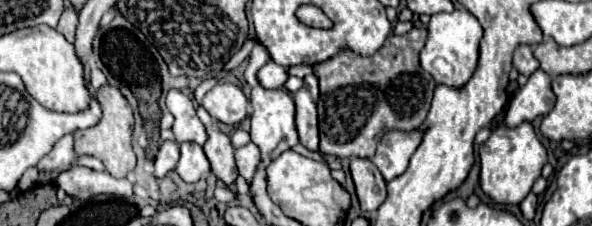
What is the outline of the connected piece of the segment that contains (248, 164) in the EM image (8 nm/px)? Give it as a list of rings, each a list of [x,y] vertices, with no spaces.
[[[248,143],[240,149],[236,149],[236,165],[238,165],[238,171],[240,175],[248,181],[248,185],[252,185],[252,179],[258,171],[258,165],[260,165],[260,149],[258,145],[254,143]]]

